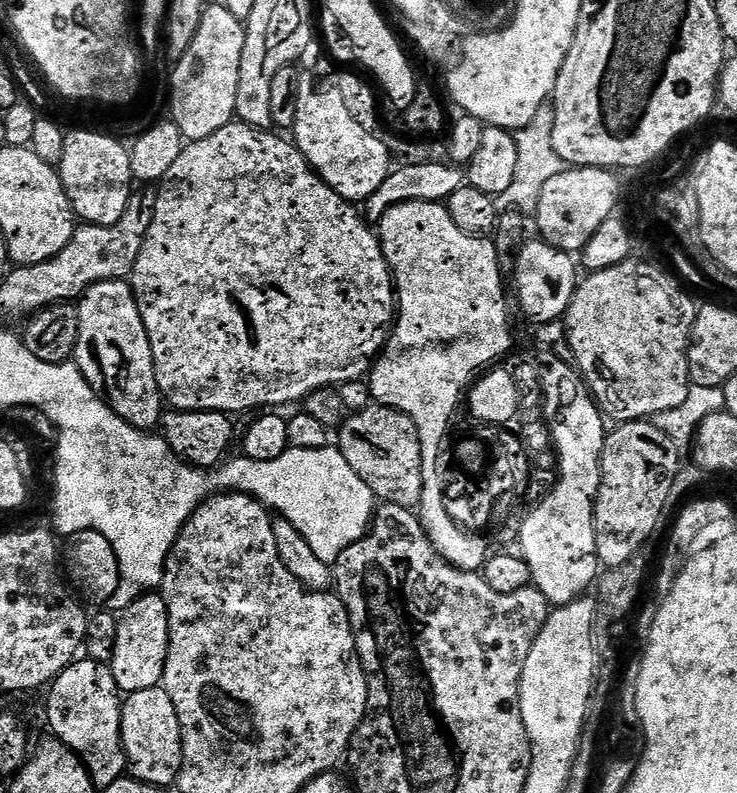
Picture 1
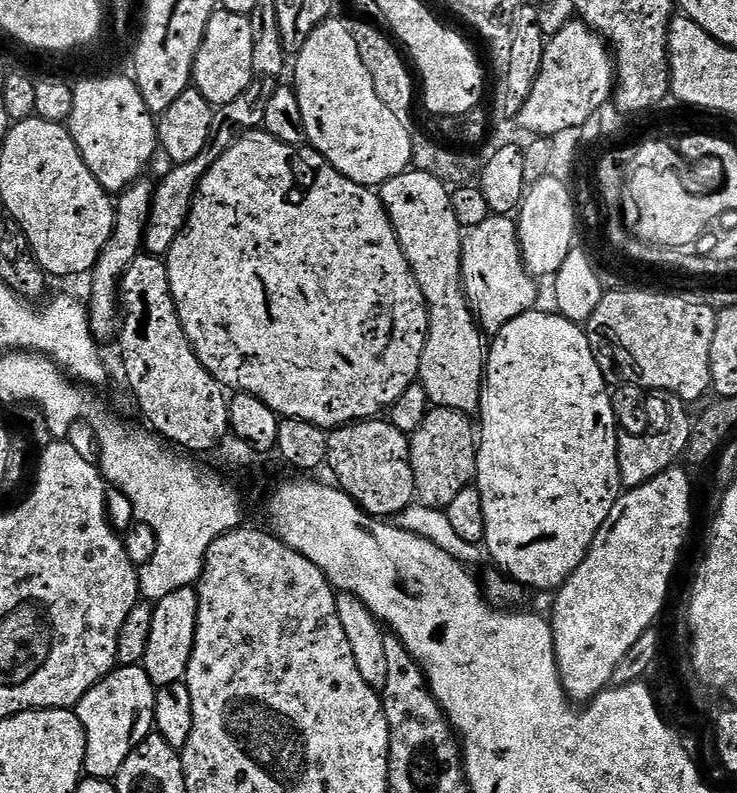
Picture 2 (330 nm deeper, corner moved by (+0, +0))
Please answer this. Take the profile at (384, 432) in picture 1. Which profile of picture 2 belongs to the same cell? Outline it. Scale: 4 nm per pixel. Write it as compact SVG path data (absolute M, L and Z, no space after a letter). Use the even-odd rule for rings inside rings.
M449 408L431 409L418 431L411 433L409 444L417 501L430 509L446 510L455 495L464 489L460 478L469 485L476 478L478 428L473 417Z

